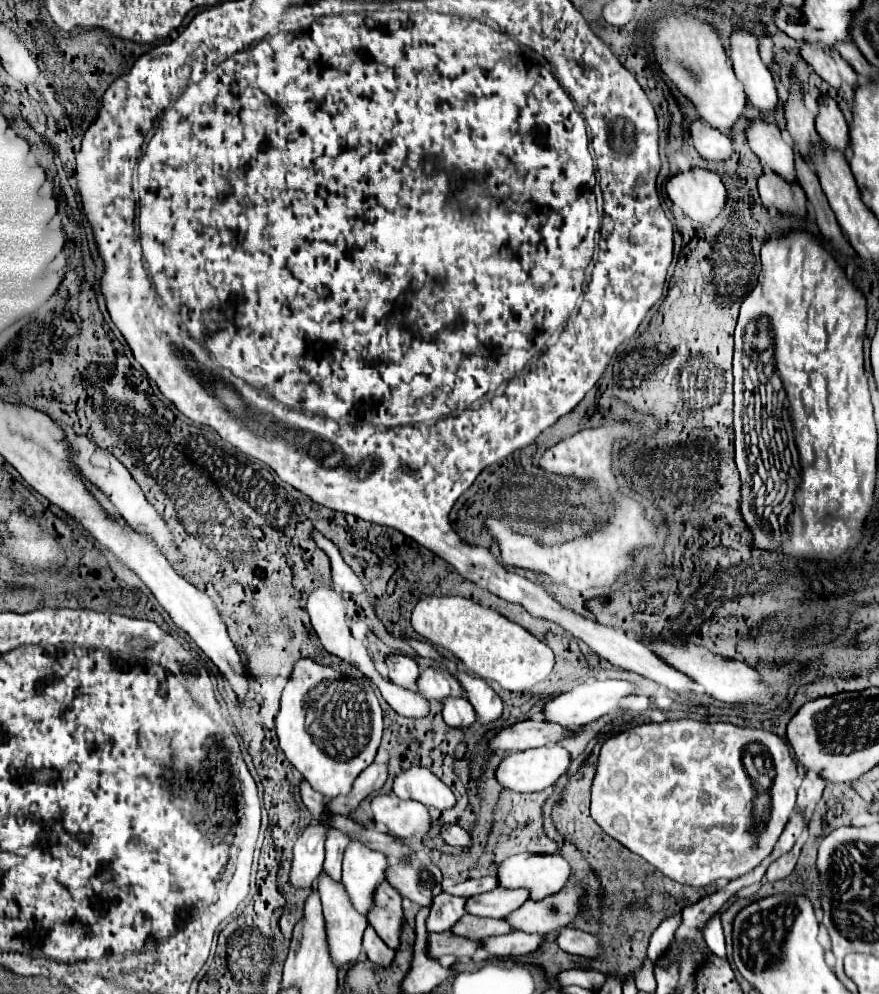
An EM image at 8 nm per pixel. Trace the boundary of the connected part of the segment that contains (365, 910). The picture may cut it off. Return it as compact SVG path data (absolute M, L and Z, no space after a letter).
M352 841L344 853L342 863L342 885L350 897L354 909L368 917L374 909L374 893L386 879L388 861L382 853L364 849L358 841Z

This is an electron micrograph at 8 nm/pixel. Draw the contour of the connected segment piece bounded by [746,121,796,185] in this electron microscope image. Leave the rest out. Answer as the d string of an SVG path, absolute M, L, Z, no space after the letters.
M756 121L746 131L750 149L758 155L762 167L766 171L774 171L780 179L794 185L796 183L796 157L794 149L788 141L784 141L780 129L776 125L768 125L764 121Z

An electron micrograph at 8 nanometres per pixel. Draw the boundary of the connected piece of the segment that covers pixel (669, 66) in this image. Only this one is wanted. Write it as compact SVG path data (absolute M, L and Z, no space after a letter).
M666 13L656 21L656 31L650 41L654 45L654 59L662 73L696 105L706 123L724 135L730 135L746 109L746 97L736 81L718 33L692 15Z

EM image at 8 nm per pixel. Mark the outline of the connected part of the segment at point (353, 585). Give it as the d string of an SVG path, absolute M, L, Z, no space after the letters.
M314 531L314 541L318 543L318 547L322 547L326 551L326 555L330 557L330 563L332 563L332 581L334 581L334 587L340 589L340 591L348 591L348 593L360 593L364 591L360 579L354 575L354 571L344 563L338 547L326 539L322 533Z

